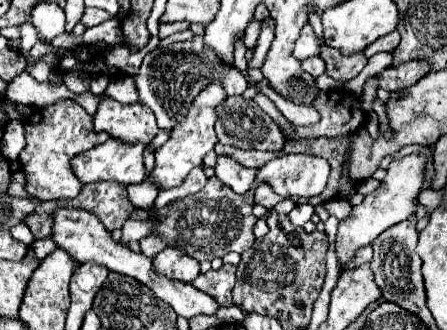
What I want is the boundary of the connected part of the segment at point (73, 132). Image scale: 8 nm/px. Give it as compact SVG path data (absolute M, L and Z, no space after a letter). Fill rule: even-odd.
M61 99L55 105L39 109L25 121L27 147L19 155L23 171L27 175L27 191L39 199L75 199L83 189L77 175L71 169L71 159L91 147L97 147L109 139L109 133L97 133L93 129L93 117L73 99Z

